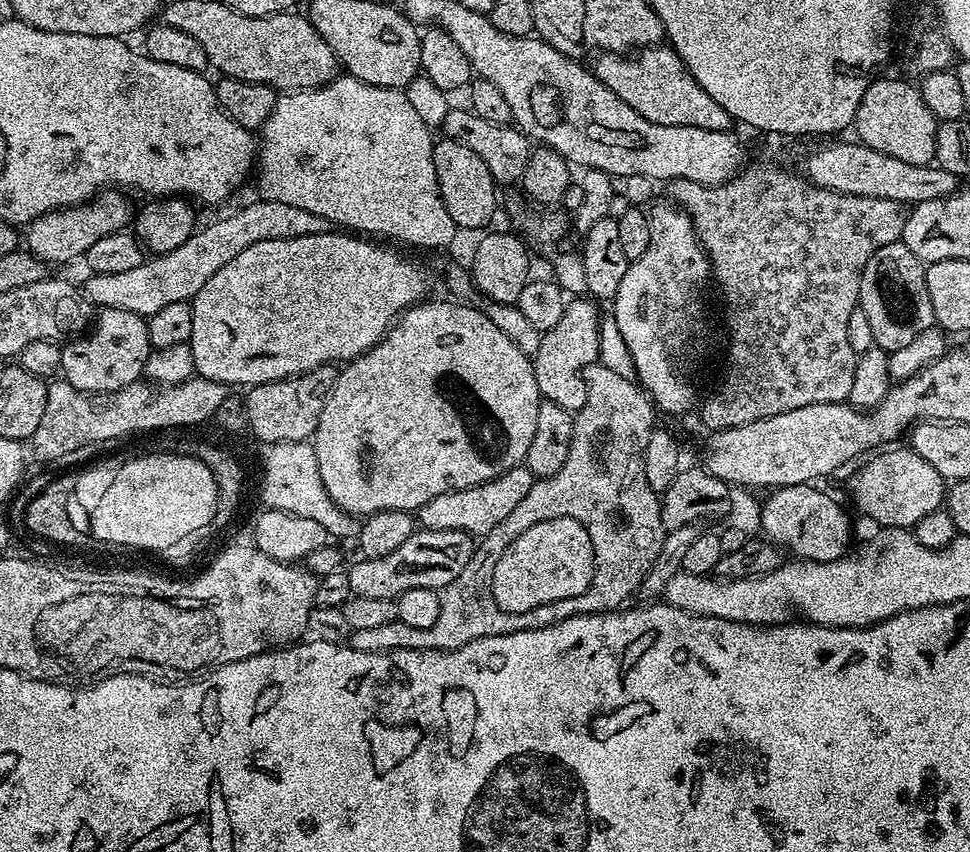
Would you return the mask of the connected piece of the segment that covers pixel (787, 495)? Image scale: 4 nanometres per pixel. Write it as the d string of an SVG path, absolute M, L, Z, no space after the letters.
M811 483L787 484L784 488L775 489L769 495L772 497L760 508L760 528L764 531L763 539L767 543L775 544L785 553L792 552L788 554L801 560L820 562L838 560L849 551L848 543L852 540L852 520L848 517L847 510L830 493L812 487Z

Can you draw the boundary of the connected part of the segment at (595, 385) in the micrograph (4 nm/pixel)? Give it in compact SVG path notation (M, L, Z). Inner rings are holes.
M597 362L584 370L584 380L588 384L586 394L586 406L582 406L574 416L574 430L570 441L570 454L566 458L562 470L553 476L545 476L533 483L530 494L518 502L518 506L506 518L506 522L498 522L494 530L483 537L476 545L476 553L470 558L466 570L454 578L445 588L439 589L442 610L438 613L438 622L426 630L414 630L414 626L406 626L400 620L390 622L386 626L374 626L370 630L355 630L350 636L350 647L363 652L393 652L394 650L454 650L466 646L466 642L474 642L478 638L487 636L501 636L511 632L521 632L527 628L544 628L548 624L556 624L578 614L590 614L592 611L586 608L588 600L581 597L572 597L569 600L554 601L551 604L540 605L532 612L520 613L514 616L504 613L495 604L491 594L491 575L494 574L495 563L502 557L502 552L520 534L529 530L530 526L543 520L556 519L566 516L574 518L580 516L587 528L592 528L590 540L594 548L594 566L602 564L610 566L610 570L620 568L622 564L636 562L644 556L654 557L654 540L658 540L658 526L664 526L662 518L658 518L660 512L661 497L646 480L644 469L644 455L646 454L646 442L650 442L650 434L654 427L652 412L654 405L646 395L639 383L627 380L620 372L607 368L604 362Z

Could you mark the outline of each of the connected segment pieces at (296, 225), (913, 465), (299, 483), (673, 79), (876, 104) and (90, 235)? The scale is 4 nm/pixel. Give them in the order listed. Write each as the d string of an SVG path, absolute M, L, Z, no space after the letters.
M256 198L253 204L230 213L225 220L216 220L205 228L204 225L197 227L190 239L178 246L178 250L170 250L161 256L153 255L145 259L142 266L125 270L123 274L89 275L89 280L82 284L82 291L89 304L97 309L130 310L147 318L174 302L191 302L198 290L202 290L202 286L206 286L206 282L210 282L226 262L238 258L238 254L242 254L246 246L254 246L254 242L306 238L306 234L322 234L329 228L329 220L310 214L310 210L286 206L286 202Z
M900 446L877 451L863 461L865 464L852 476L852 494L865 514L874 523L881 524L881 529L912 530L919 520L926 518L926 514L938 510L945 503L946 481L934 466L930 466L930 462L926 462L926 458L918 458L910 446L896 447Z
M282 442L269 444L264 451L264 481L260 484L260 496L267 507L298 514L302 518L314 518L321 526L326 526L329 537L355 541L360 534L361 521L344 512L333 502L326 486L322 484L322 474L318 474L318 458L311 443Z
M667 43L653 44L631 58L620 54L600 52L596 60L590 64L590 71L602 81L607 88L614 90L630 110L642 114L646 122L654 122L658 126L698 126L702 130L729 131L734 121L702 86L698 86L682 58Z
M884 79L873 80L866 94L862 94L862 102L858 102L854 132L860 135L857 136L859 143L914 166L932 164L936 158L934 142L938 121L930 114L930 106L922 102L922 94L915 83Z
M101 190L83 204L75 204L73 208L55 208L31 220L26 226L27 251L33 252L49 266L68 264L79 256L81 259L90 250L90 246L98 242L98 238L106 238L106 234L121 231L127 225L124 223L133 219L134 208L128 205L124 196L127 195L120 190Z

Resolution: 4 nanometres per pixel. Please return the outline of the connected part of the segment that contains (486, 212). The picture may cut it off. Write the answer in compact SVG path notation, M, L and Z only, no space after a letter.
M440 138L432 145L434 154L434 174L438 178L438 190L442 194L442 202L454 218L457 228L470 227L484 230L491 225L494 212L498 207L496 179L490 174L486 162L470 150L470 146L462 146L462 142L454 142Z

